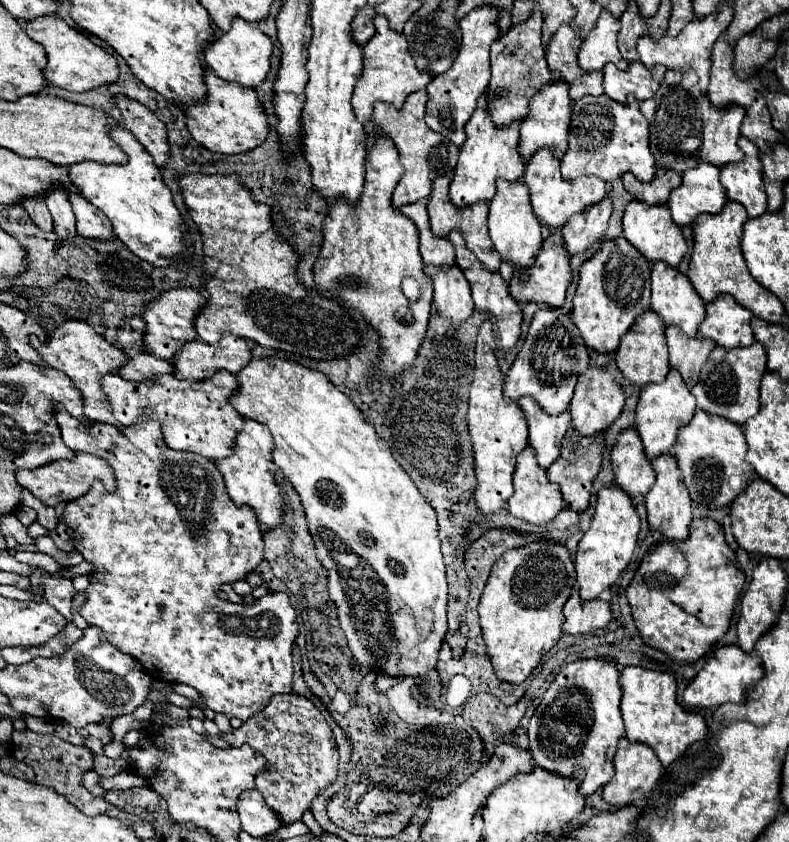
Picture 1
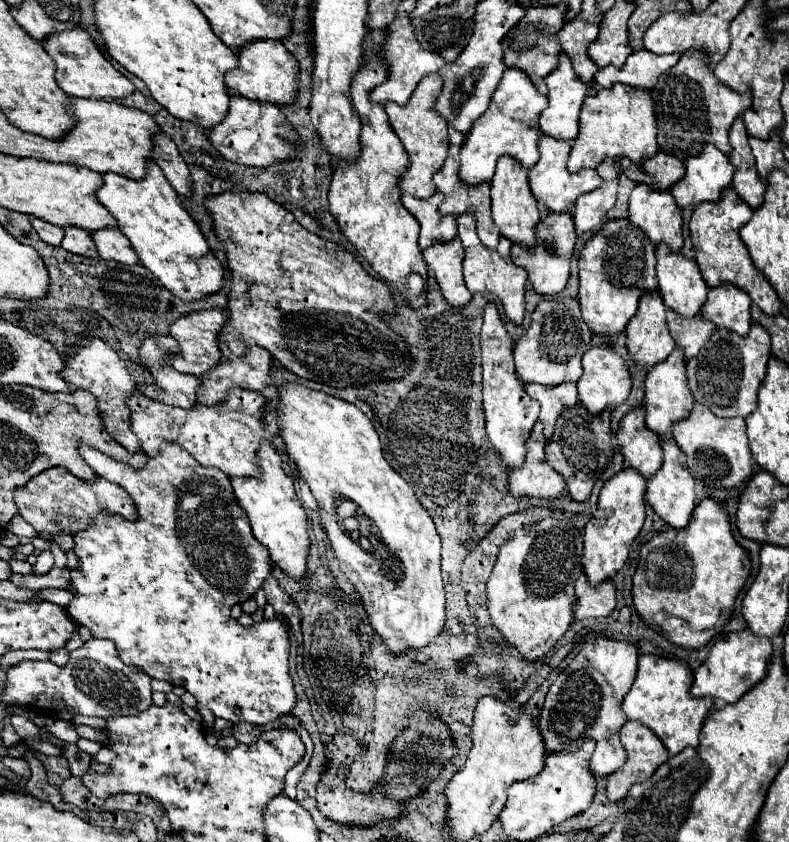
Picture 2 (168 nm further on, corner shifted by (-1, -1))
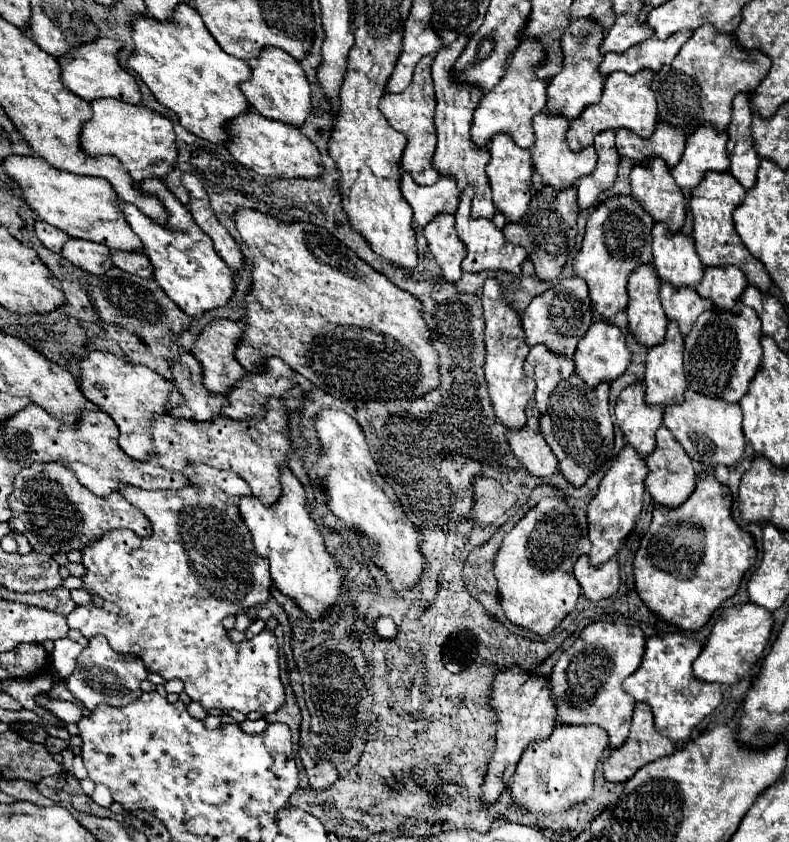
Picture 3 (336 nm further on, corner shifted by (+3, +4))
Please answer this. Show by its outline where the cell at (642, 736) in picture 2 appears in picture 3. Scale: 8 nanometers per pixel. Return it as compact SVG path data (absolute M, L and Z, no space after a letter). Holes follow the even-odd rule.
M638 703L634 707L634 715L632 715L632 725L630 725L630 735L626 739L626 743L618 749L614 749L606 761L604 761L604 779L608 783L624 783L628 777L632 777L642 765L650 763L650 761L656 761L658 757L664 757L664 755L672 755L676 751L676 743L674 741L668 741L666 737L662 737L656 729L654 729L654 723L652 723L652 711L646 703Z

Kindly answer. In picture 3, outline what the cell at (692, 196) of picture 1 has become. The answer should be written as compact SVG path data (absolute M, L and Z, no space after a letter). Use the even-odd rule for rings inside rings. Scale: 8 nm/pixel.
M712 125L700 127L686 139L686 151L680 163L670 171L680 189L694 189L704 181L706 171L728 171L726 133L718 133Z

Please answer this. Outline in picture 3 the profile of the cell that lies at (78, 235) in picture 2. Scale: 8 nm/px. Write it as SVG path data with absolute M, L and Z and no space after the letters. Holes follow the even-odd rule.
M72 237L62 247L62 255L68 261L94 275L104 275L112 267L108 251L110 249L104 243L92 243L86 239L72 239Z

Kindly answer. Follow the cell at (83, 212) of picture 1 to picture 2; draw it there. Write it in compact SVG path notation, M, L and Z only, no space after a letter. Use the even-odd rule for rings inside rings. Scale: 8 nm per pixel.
M104 228L102 232L94 232L92 240L104 260L114 260L120 264L140 264L138 254L134 252L128 238L118 228Z

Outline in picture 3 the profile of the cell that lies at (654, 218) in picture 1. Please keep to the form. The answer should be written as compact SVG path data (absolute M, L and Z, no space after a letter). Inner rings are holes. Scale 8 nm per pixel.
M648 159L648 163L634 165L630 173L630 187L632 187L632 197L640 203L640 207L644 207L644 211L648 211L648 215L654 217L654 221L666 223L672 233L680 231L686 217L686 199L678 189L678 185L674 183L670 169L662 159Z

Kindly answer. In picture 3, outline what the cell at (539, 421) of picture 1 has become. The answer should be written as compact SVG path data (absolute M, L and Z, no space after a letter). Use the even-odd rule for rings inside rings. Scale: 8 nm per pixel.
M536 345L526 357L524 371L536 381L536 407L542 413L548 407L548 397L556 385L574 373L574 361L556 357L544 345Z

